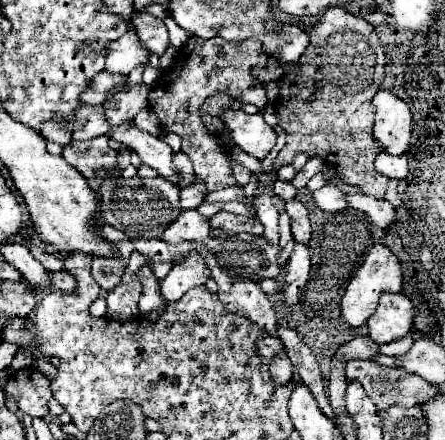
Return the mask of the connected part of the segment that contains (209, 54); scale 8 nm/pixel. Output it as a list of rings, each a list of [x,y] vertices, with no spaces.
[[[190,37],[186,45],[176,53],[174,63],[162,77],[152,85],[148,103],[150,109],[158,115],[160,125],[164,131],[174,131],[182,137],[182,153],[186,153],[194,165],[196,179],[206,185],[206,191],[218,191],[236,183],[232,175],[230,157],[216,141],[202,117],[200,105],[212,93],[228,93],[240,103],[254,103],[256,107],[264,109],[268,103],[264,81],[252,77],[252,67],[266,67],[268,55],[258,41],[224,41],[221,37],[202,39]]]

